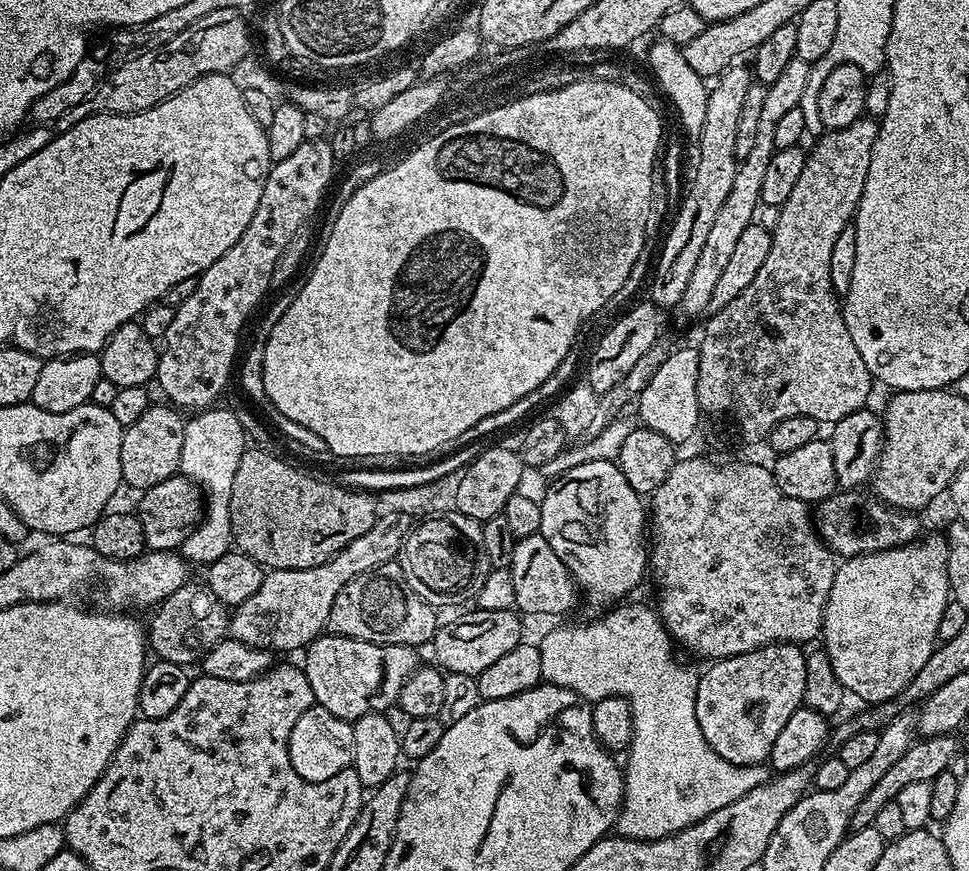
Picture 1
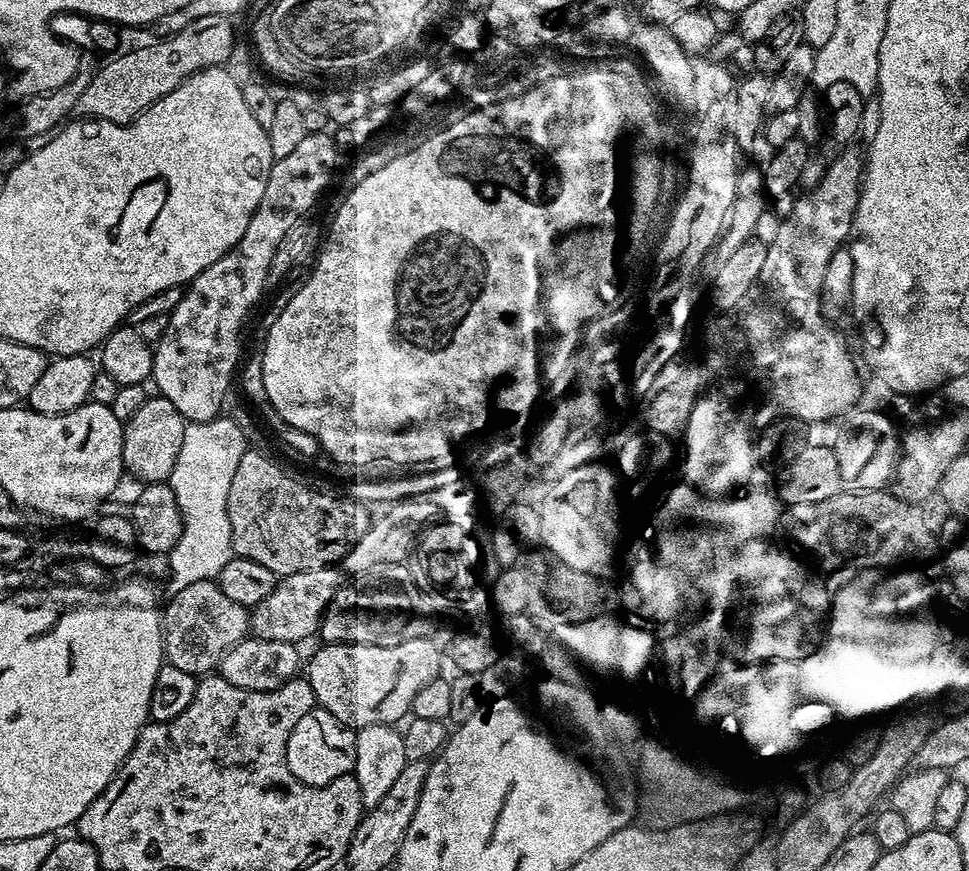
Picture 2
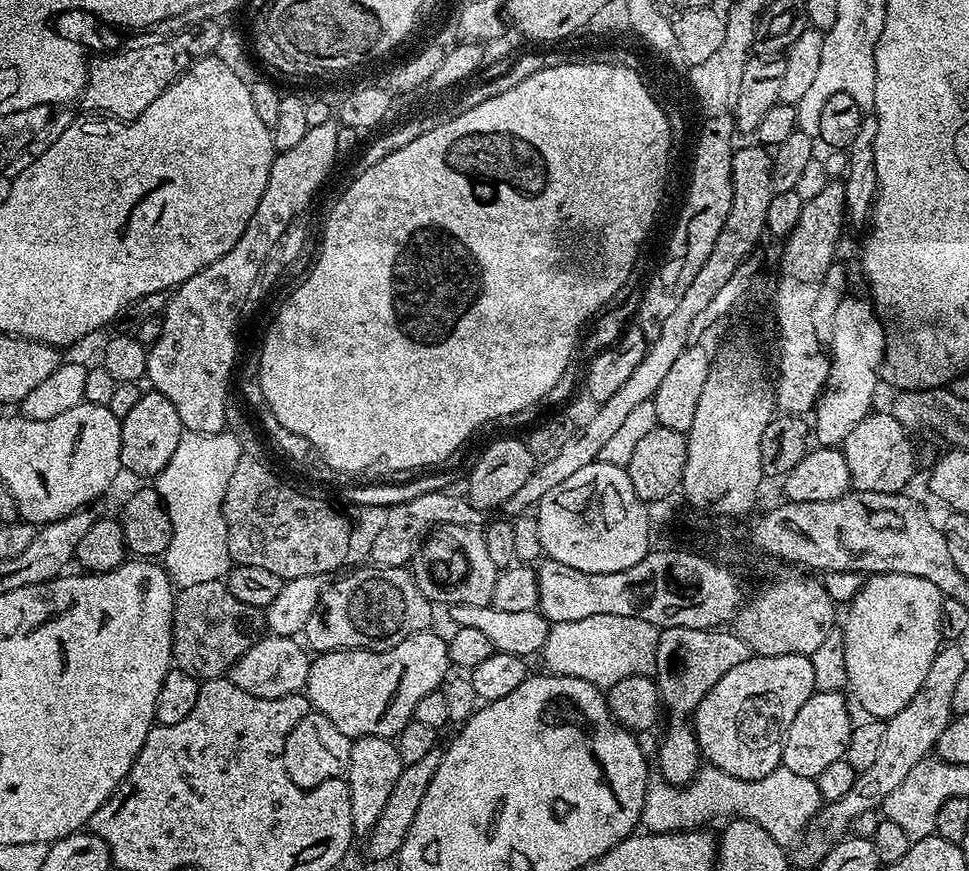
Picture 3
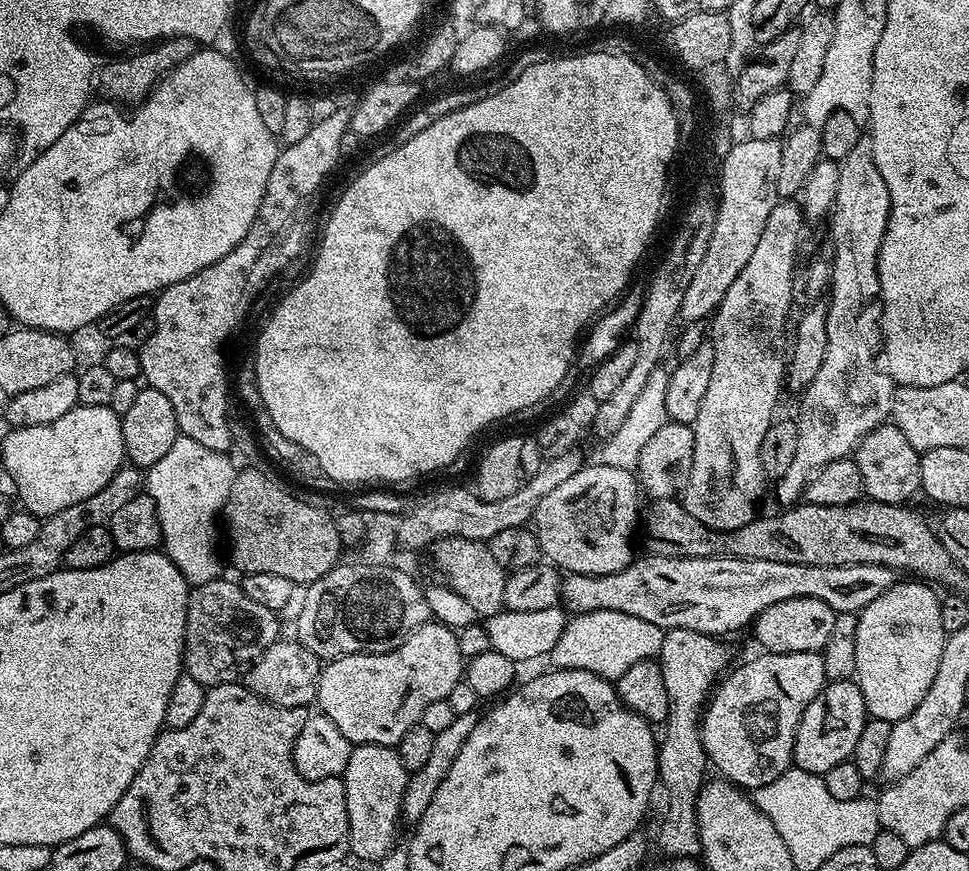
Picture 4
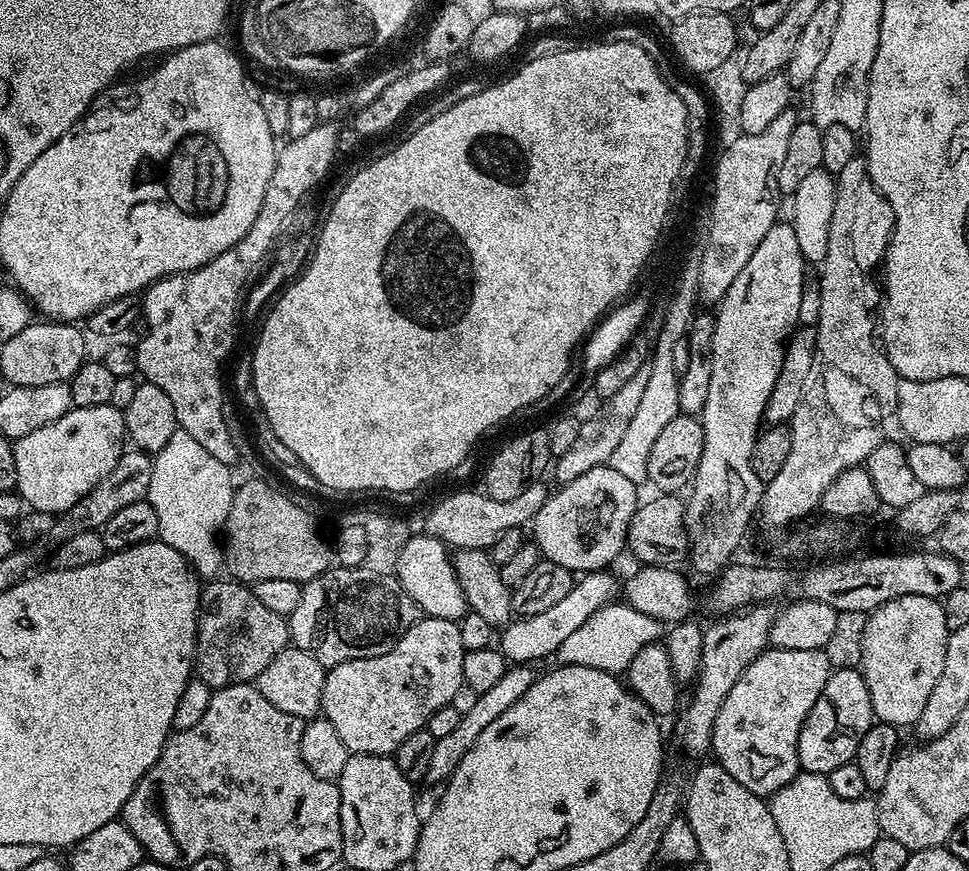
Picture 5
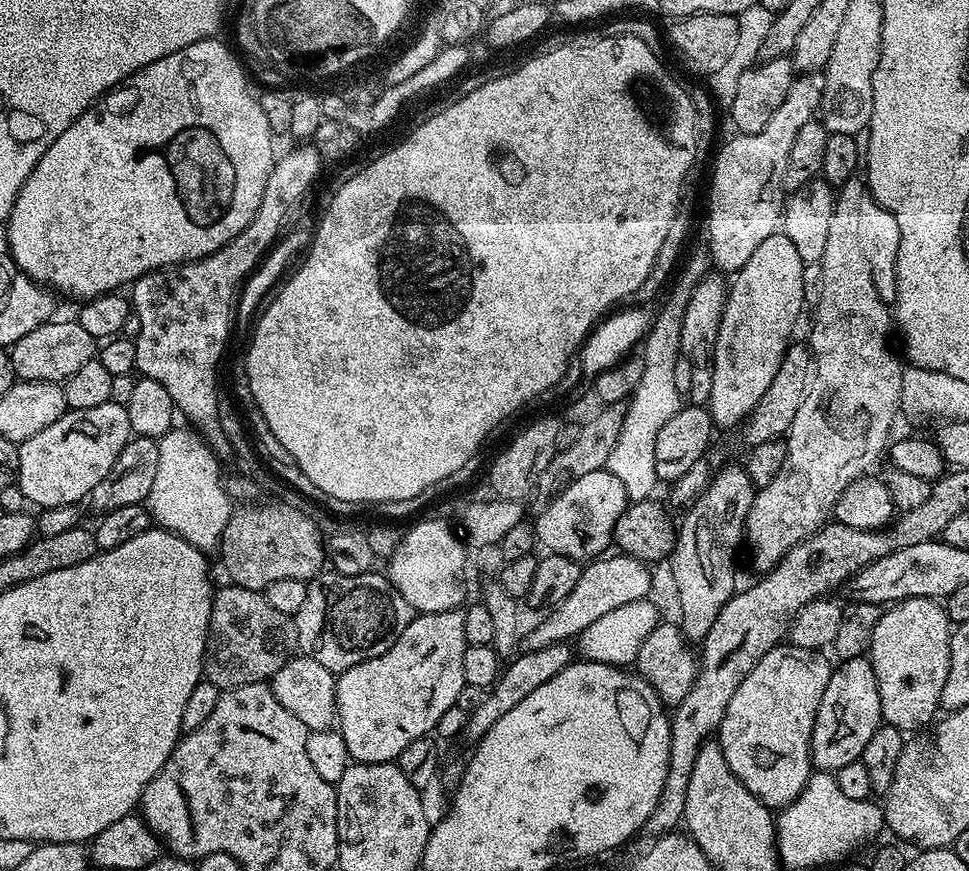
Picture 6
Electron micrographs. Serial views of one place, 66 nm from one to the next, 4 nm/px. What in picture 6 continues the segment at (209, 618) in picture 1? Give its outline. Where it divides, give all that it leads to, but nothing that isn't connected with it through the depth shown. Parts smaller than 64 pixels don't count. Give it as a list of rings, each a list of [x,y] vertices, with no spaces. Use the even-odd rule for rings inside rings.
[[[234,583],[227,587],[217,587],[212,598],[203,679],[214,682],[221,690],[271,681],[275,672],[297,655],[296,621],[274,610],[263,592],[246,590]]]

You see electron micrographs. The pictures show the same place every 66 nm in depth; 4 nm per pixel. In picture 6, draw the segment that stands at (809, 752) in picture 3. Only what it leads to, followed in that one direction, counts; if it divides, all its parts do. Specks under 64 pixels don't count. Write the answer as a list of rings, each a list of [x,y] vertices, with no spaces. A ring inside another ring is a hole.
[[[859,656],[840,660],[833,667],[830,682],[822,702],[818,702],[818,714],[814,718],[812,731],[812,767],[818,772],[835,774],[850,762],[861,759],[866,750],[866,742],[874,735],[882,723],[882,702],[878,694],[878,678],[874,678],[871,659]]]

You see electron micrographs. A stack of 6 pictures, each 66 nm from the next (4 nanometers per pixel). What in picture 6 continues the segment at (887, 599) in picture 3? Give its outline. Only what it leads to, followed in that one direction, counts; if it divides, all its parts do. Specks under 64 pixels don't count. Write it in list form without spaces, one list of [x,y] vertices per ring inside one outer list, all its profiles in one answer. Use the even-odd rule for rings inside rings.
[[[912,596],[881,611],[878,626],[874,626],[874,638],[870,642],[867,655],[874,666],[874,678],[878,678],[883,723],[892,724],[905,734],[916,734],[927,729],[937,719],[936,712],[941,711],[942,688],[946,686],[946,676],[950,674],[952,634],[953,629],[950,627],[948,615],[944,612],[943,603],[934,600]]]

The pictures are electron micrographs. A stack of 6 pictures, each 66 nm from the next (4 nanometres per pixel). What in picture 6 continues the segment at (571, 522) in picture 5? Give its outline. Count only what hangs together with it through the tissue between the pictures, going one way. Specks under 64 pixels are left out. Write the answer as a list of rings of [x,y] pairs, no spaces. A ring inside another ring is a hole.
[[[603,470],[585,474],[561,490],[547,504],[543,505],[541,514],[534,520],[537,541],[544,544],[549,553],[581,562],[592,560],[607,550],[613,543],[612,535],[618,518],[630,501],[626,486],[614,478],[610,471]],[[615,554],[616,556],[604,556],[601,560],[596,560],[592,568],[585,567],[578,578],[578,586],[566,594],[566,598],[561,604],[555,605],[547,613],[548,616],[541,624],[536,624],[529,630],[528,636],[523,637],[522,644],[525,649],[545,648],[551,644],[562,644],[575,641],[586,630],[586,626],[591,626],[593,622],[598,622],[598,618],[603,618],[605,614],[610,614],[610,610],[618,610],[618,606],[626,606],[630,602],[638,602],[649,595],[652,588],[652,571],[649,565],[643,560]]]

